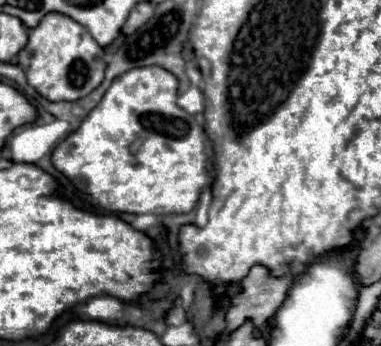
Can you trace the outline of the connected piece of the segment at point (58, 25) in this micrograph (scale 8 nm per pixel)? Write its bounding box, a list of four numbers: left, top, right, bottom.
[18,16,104,100]

